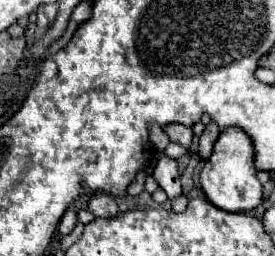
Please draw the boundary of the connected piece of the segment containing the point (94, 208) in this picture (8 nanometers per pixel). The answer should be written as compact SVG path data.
M95 194L89 200L87 210L93 212L97 218L113 218L117 214L117 202L111 194Z

